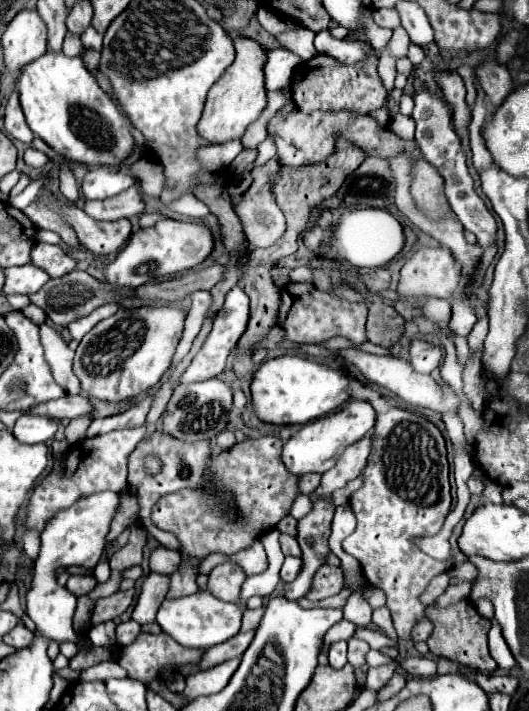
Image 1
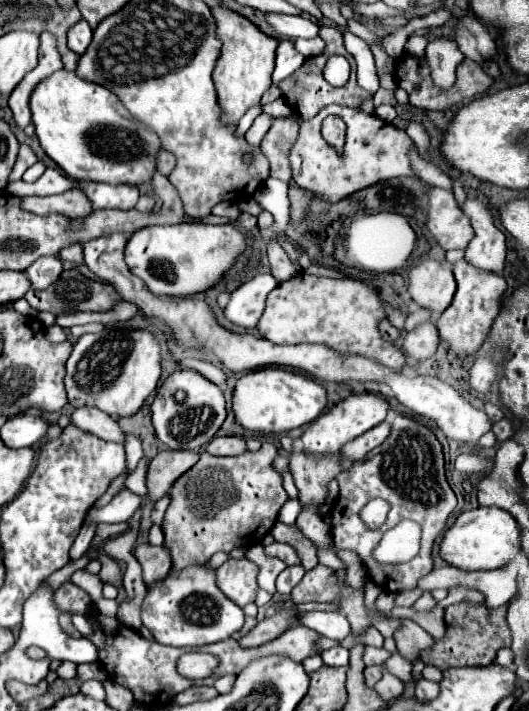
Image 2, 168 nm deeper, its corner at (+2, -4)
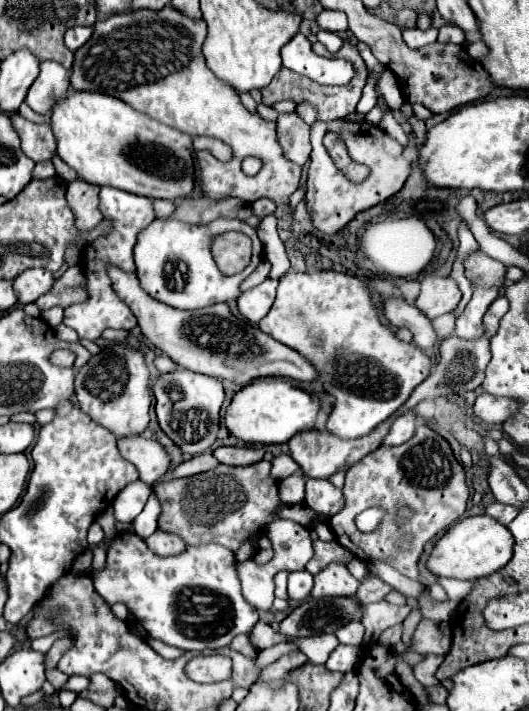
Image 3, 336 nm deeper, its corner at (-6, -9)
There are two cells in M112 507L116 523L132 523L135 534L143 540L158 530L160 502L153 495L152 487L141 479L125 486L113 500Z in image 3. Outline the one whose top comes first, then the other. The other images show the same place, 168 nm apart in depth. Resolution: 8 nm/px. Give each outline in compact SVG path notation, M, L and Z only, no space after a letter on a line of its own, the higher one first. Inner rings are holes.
M141 479L125 486L112 502L116 523L132 523L141 514L151 493L152 487Z
M151 493L141 514L132 522L135 534L143 538L143 540L149 538L155 530L158 530L157 518L159 517L159 513L160 502Z

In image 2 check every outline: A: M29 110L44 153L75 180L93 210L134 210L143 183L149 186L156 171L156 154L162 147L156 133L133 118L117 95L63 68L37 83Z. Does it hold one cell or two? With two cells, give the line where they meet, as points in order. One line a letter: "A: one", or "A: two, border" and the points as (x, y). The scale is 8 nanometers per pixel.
A: two, border (76, 182), (78, 180), (94, 180), (134, 184), (141, 187)

